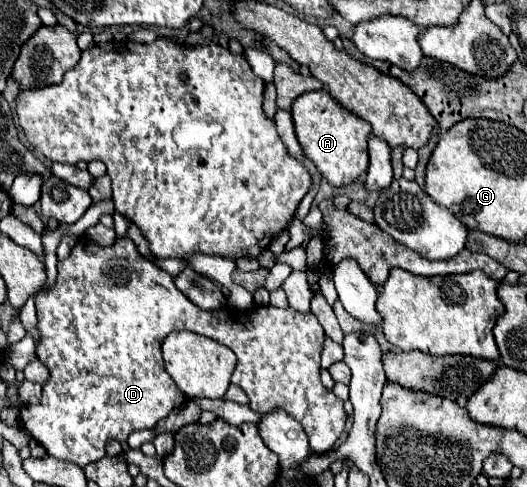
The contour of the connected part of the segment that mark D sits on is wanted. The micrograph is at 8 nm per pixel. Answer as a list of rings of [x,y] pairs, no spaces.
[[[123,237],[123,239],[117,239],[111,247],[101,247],[93,241],[87,241],[87,239],[79,239],[77,245],[71,249],[69,257],[63,259],[63,261],[57,261],[57,279],[55,283],[47,289],[47,291],[39,291],[35,295],[35,305],[37,305],[37,319],[39,319],[39,331],[41,331],[41,343],[37,347],[37,357],[49,367],[51,371],[51,377],[49,381],[43,385],[43,397],[41,397],[41,403],[37,405],[23,405],[21,407],[21,421],[23,421],[23,427],[25,431],[35,439],[39,441],[45,451],[61,461],[69,461],[69,463],[75,463],[79,467],[85,467],[87,463],[93,463],[93,461],[99,461],[103,455],[105,455],[105,445],[109,439],[117,439],[119,443],[125,443],[129,433],[133,431],[139,431],[139,429],[153,429],[157,425],[159,419],[167,417],[173,409],[181,407],[185,403],[185,397],[181,393],[181,389],[175,385],[175,381],[169,377],[169,373],[165,371],[165,365],[163,365],[163,357],[161,357],[161,343],[163,339],[171,333],[171,331],[193,331],[193,333],[199,333],[199,335],[205,335],[221,345],[227,345],[235,355],[237,355],[237,367],[233,371],[233,377],[231,377],[231,383],[241,387],[247,397],[249,397],[249,407],[261,415],[265,413],[271,413],[273,409],[281,409],[285,413],[289,413],[291,417],[295,417],[305,433],[309,435],[309,445],[311,445],[311,451],[313,453],[327,453],[335,443],[337,439],[341,437],[343,429],[345,429],[345,421],[347,421],[347,415],[345,415],[345,409],[343,409],[343,401],[339,401],[333,393],[329,393],[327,389],[323,389],[323,383],[321,383],[321,377],[319,377],[319,361],[321,361],[321,351],[323,351],[323,341],[325,341],[325,331],[323,327],[319,325],[317,317],[313,313],[299,313],[291,307],[287,309],[277,309],[277,307],[253,307],[253,309],[247,309],[247,311],[241,311],[241,309],[231,309],[229,305],[227,307],[221,307],[221,309],[211,309],[211,311],[203,311],[199,309],[195,303],[191,303],[173,283],[173,277],[169,273],[163,273],[163,269],[159,269],[157,265],[151,265],[149,259],[145,259],[135,243],[129,239],[129,237]]]

